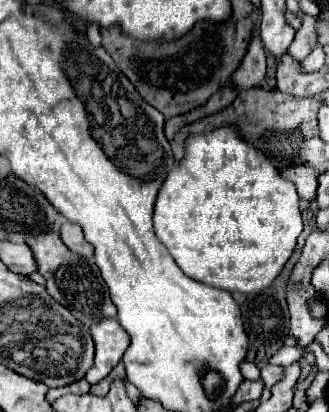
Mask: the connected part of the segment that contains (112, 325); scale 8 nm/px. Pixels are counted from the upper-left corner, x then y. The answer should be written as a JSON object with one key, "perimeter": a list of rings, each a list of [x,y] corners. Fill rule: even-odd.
{"perimeter":[[[102,319],[92,329],[92,339],[96,343],[96,359],[92,369],[86,373],[90,385],[102,381],[118,365],[124,351],[130,347],[128,333],[122,331],[118,319]]]}

